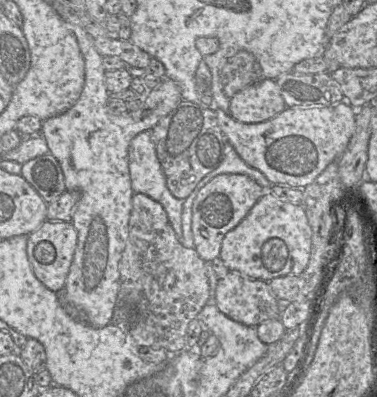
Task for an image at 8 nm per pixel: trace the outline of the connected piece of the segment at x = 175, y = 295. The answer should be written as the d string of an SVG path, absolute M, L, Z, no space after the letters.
M143 193L132 196L128 236L120 259L119 303L124 306L126 332L138 347L161 347L178 354L187 347L187 327L210 297L205 261L195 248L183 246L172 228L162 205Z

